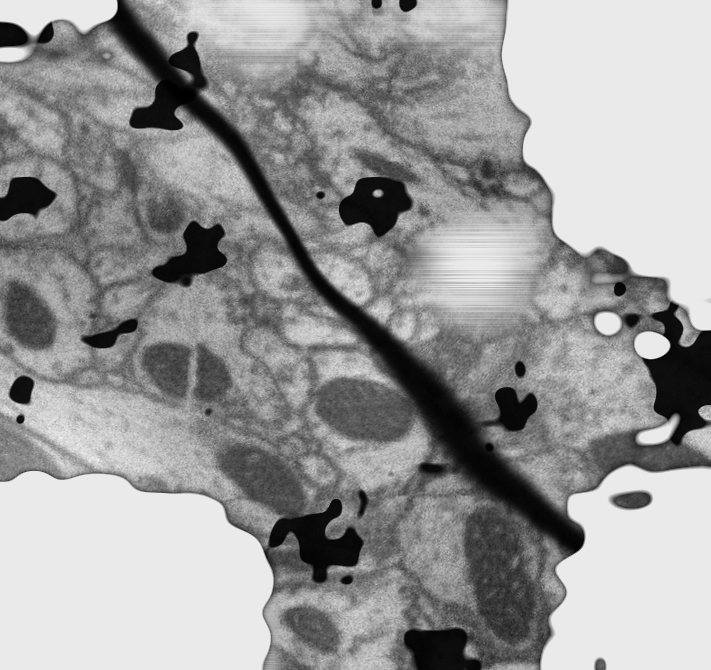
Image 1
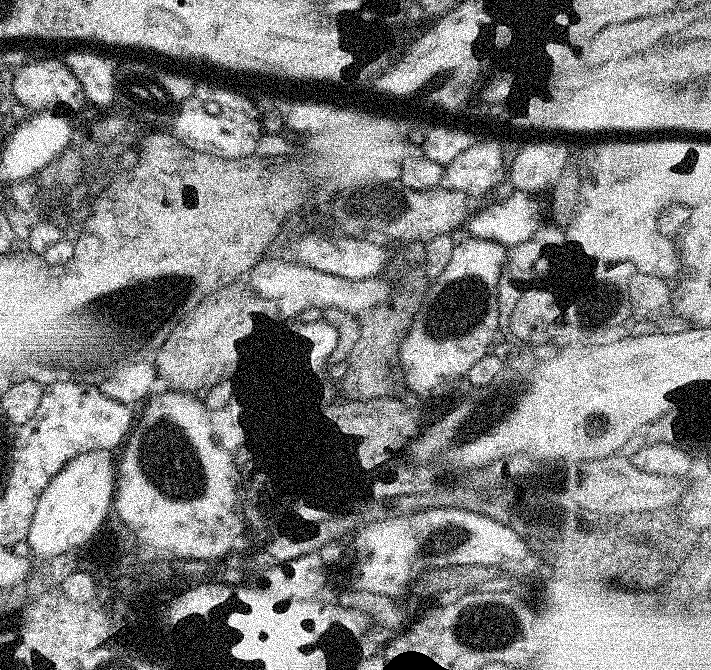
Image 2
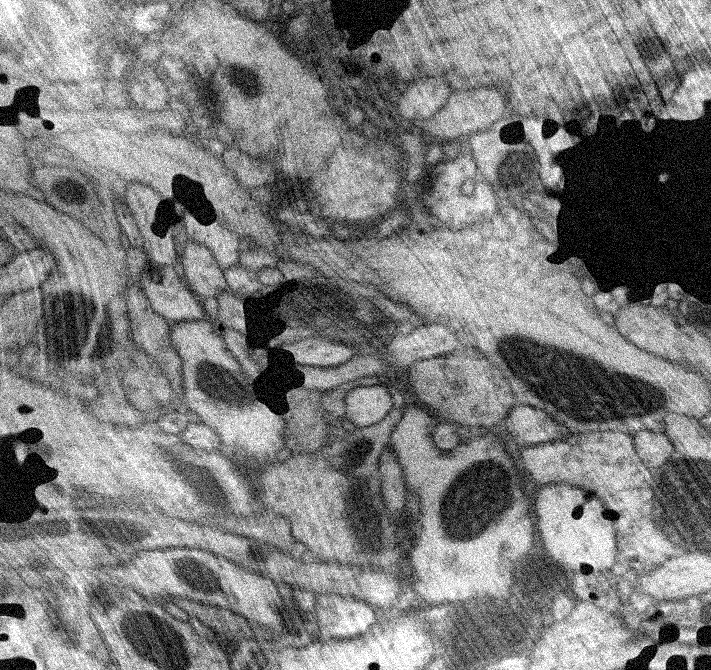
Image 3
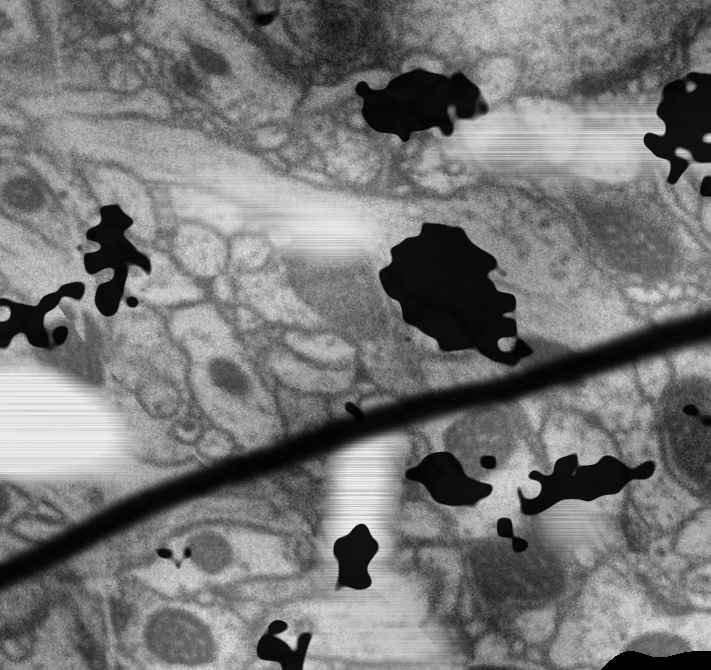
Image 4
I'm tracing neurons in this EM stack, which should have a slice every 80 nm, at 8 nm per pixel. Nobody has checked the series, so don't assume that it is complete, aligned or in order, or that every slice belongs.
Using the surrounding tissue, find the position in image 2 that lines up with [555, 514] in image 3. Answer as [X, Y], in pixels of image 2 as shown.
[101, 478]

